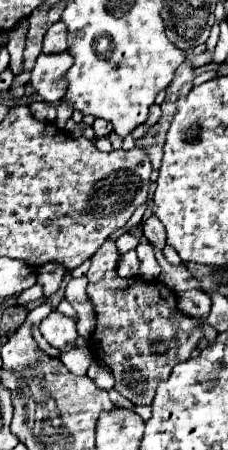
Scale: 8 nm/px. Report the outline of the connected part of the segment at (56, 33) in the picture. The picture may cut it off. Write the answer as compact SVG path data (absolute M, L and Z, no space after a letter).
M58 21L48 29L44 37L44 53L64 53L66 47L68 47L66 29L64 29L64 23Z

